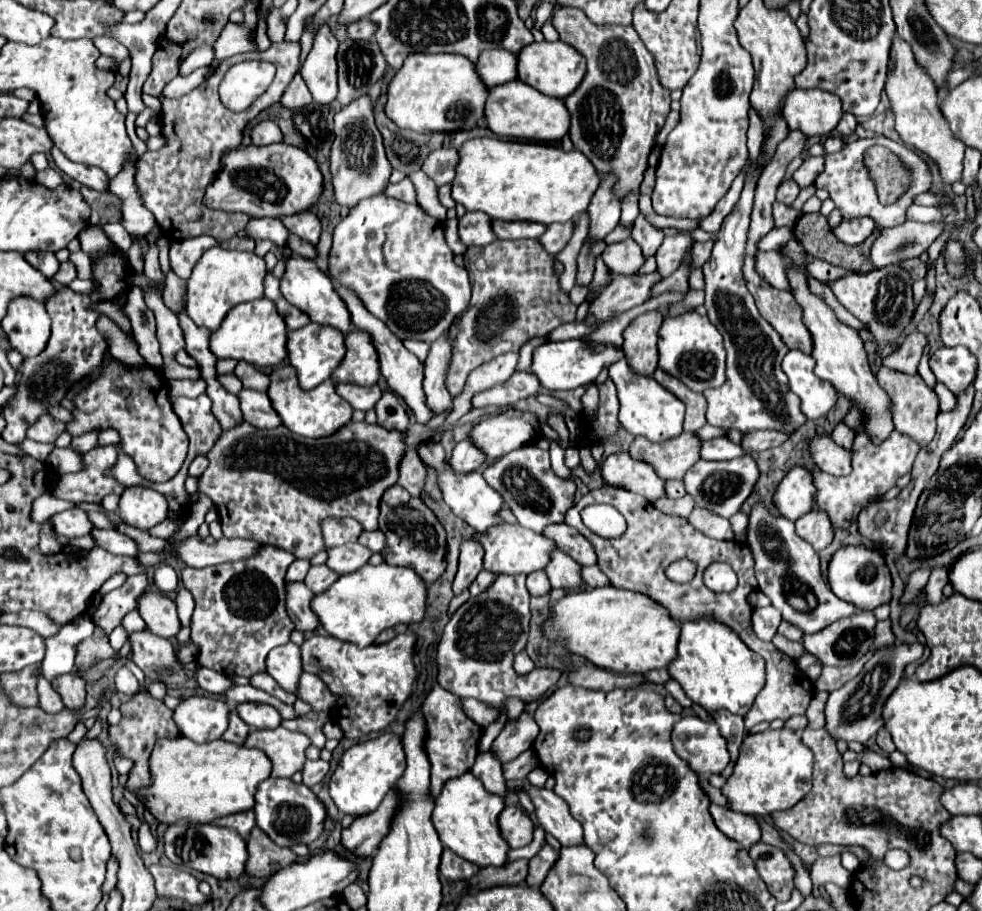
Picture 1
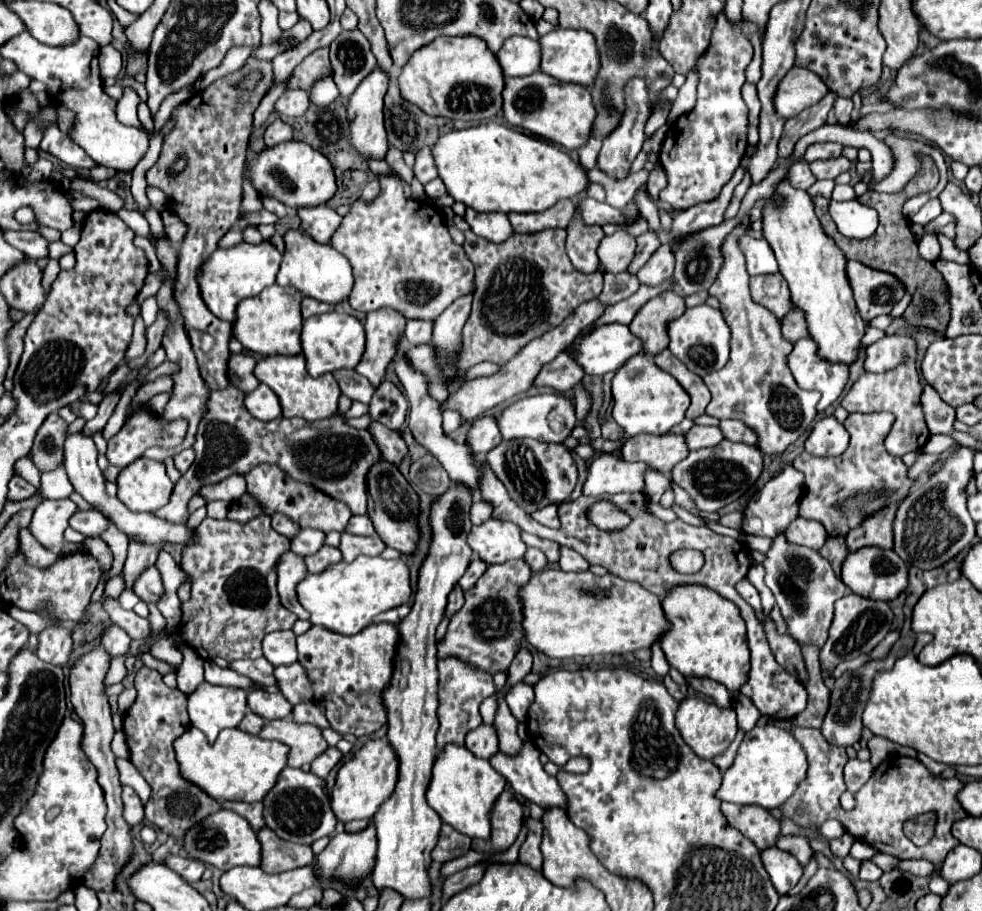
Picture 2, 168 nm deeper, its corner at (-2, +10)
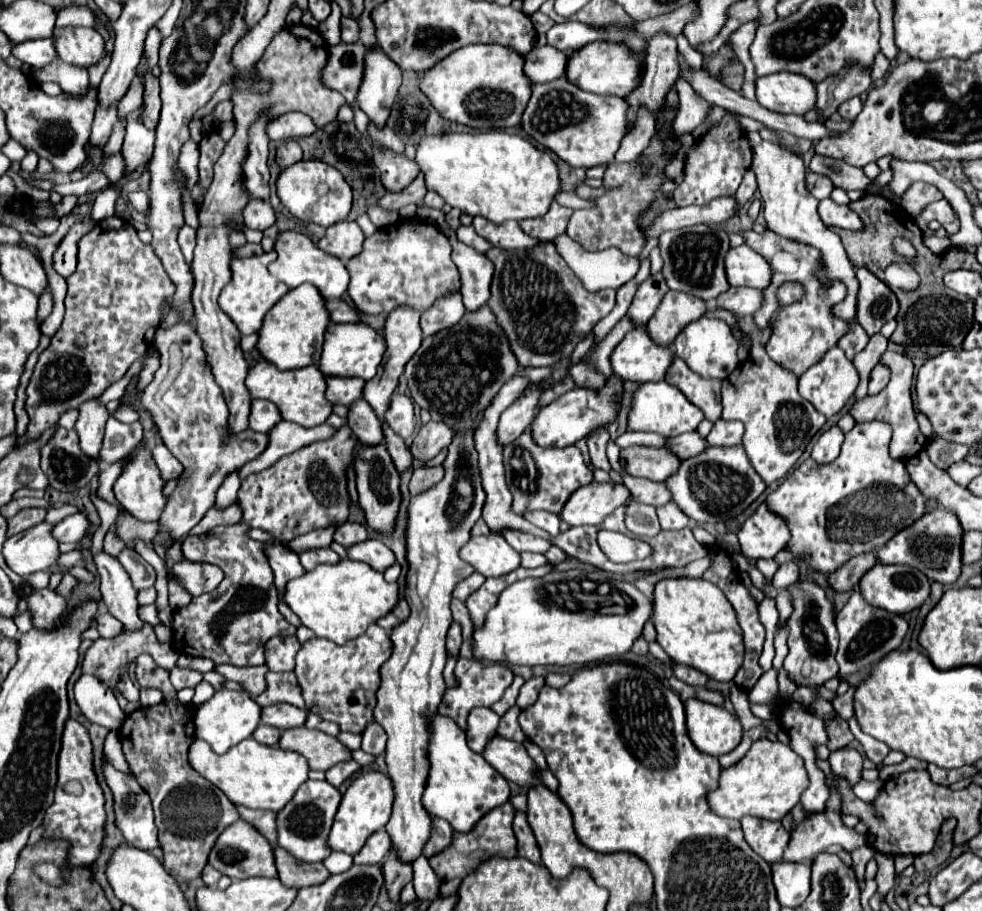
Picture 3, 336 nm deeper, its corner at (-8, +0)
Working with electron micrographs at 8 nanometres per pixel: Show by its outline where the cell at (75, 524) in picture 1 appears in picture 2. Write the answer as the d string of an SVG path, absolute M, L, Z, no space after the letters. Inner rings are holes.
M69 498L65 500L43 500L33 514L29 530L33 536L47 546L57 556L83 551L83 544L69 543L64 539L67 530L67 520L71 518L71 512L77 512L77 504Z

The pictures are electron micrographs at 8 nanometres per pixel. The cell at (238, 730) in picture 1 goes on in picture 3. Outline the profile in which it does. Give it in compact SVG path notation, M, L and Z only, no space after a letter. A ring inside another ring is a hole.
M259 724L259 728L255 730L253 738L261 744L269 744L269 746L275 746L281 738L281 730L273 728L273 726L267 726L267 724Z

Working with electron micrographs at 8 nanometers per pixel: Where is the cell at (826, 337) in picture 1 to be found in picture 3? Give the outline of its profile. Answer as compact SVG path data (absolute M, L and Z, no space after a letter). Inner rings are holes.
M761 142L759 146L753 148L753 164L751 164L751 170L757 174L757 182L759 182L759 192L761 192L761 198L763 198L763 204L765 204L765 220L767 220L767 228L785 236L785 238L793 238L797 242L805 242L805 244L811 244L815 248L821 250L823 254L823 270L825 274L819 274L819 278L823 282L829 282L831 278L835 280L841 280L845 282L847 286L847 298L839 304L833 306L833 314L847 320L851 324L851 332L845 334L841 340L839 340L839 348L845 352L845 356L849 360L853 360L853 356L857 352L861 352L867 342L869 342L869 336L865 334L865 330L861 328L861 324L855 322L855 310L857 310L857 288L859 288L859 282L855 278L855 266L851 266L845 250L843 250L843 244L841 244L841 238L831 232L823 220L819 218L817 214L817 200L813 196L809 196L807 192L807 186L805 186L805 176L807 176L807 168L803 164L803 160L799 158L797 152L793 152L791 148L787 146L781 146L781 144L773 144L773 142Z

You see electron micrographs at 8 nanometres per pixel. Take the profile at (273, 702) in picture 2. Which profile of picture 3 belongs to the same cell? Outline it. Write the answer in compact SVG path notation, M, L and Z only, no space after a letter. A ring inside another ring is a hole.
M273 704L261 710L261 722L275 726L279 730L303 726L305 718L307 718L307 712L291 704Z

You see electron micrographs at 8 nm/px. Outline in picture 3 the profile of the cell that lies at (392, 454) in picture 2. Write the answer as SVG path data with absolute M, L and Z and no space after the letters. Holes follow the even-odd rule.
M359 398L359 402L353 402L353 406L349 406L347 424L357 434L359 442L369 444L369 446L383 442L381 422L379 422L377 414L373 412L373 408L363 398Z

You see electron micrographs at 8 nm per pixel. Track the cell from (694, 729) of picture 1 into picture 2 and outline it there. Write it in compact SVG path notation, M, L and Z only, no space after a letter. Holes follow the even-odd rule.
M685 698L677 710L675 726L679 728L683 740L689 744L689 748L701 756L711 760L713 756L719 756L727 750L727 746L733 742L737 734L737 718L733 710L721 710L715 704L709 704L701 698Z

